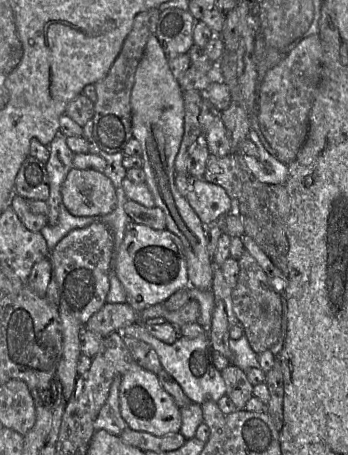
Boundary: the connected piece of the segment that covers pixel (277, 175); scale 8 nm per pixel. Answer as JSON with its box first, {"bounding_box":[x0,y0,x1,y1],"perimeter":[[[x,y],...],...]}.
{"bounding_box":[242,129,288,184],"perimeter":[[[253,129],[249,133],[249,139],[258,150],[257,158],[242,155],[243,161],[251,175],[265,184],[285,184],[288,177],[288,165],[278,161],[275,156],[270,155],[265,150]]]}

